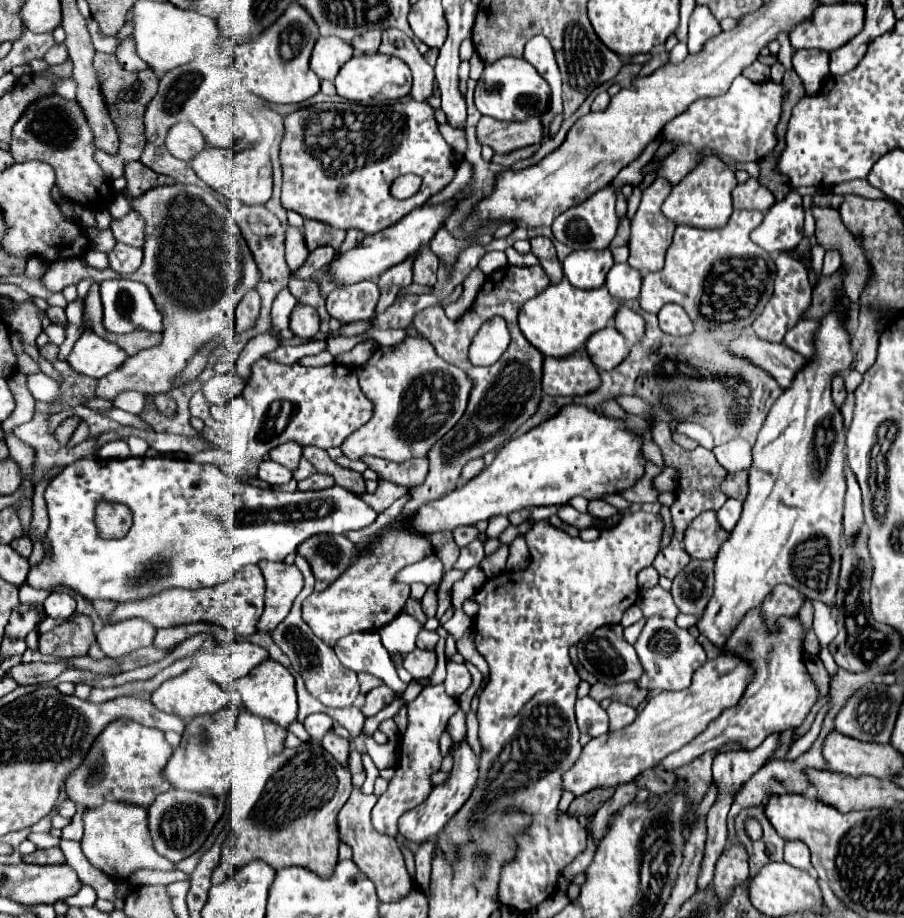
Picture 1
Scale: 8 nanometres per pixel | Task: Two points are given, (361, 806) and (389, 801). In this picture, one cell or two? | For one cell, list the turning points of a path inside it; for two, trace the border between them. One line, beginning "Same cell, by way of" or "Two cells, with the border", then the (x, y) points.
Two cells, with the border (379, 797), (378, 801), (376, 802), (376, 805), (374, 806), (374, 808), (372, 808), (372, 826), (380, 834), (385, 834), (391, 837), (398, 838)

